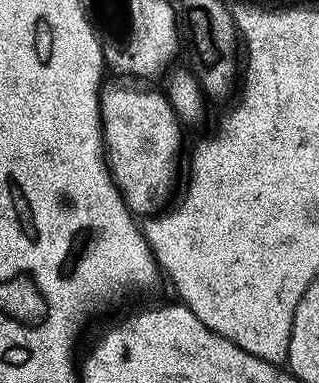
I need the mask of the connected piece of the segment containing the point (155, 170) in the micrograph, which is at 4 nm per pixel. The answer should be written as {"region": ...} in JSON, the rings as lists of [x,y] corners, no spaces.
{"region":[[[106,83],[102,87],[101,133],[105,139],[109,172],[113,175],[113,185],[121,192],[123,202],[134,216],[138,218],[156,216],[174,199],[173,187],[177,184],[177,163],[181,160],[181,131],[183,125],[173,113],[164,91],[140,88],[137,84]]]}

